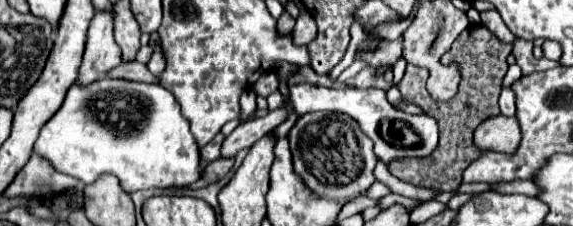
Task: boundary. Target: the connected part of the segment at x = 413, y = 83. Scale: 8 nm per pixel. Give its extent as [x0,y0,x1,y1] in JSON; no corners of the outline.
[389,25,513,191]

